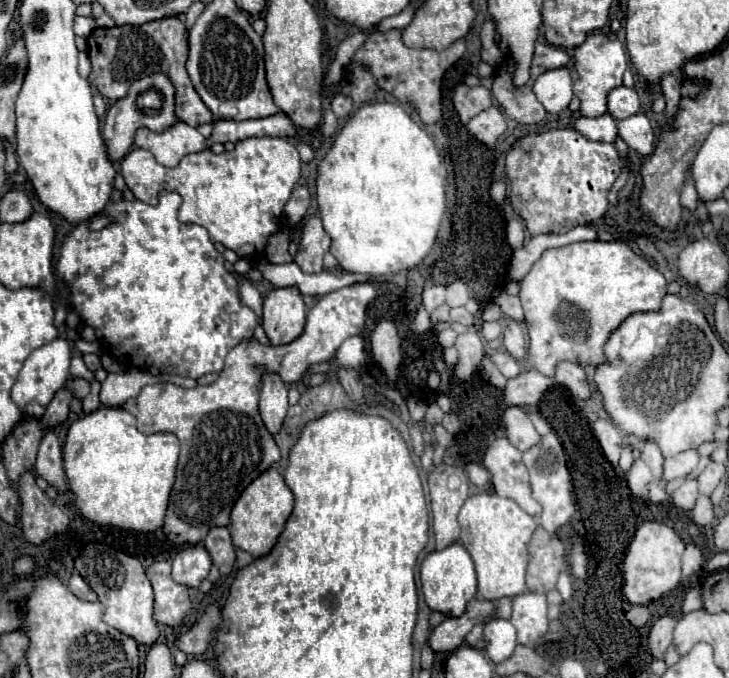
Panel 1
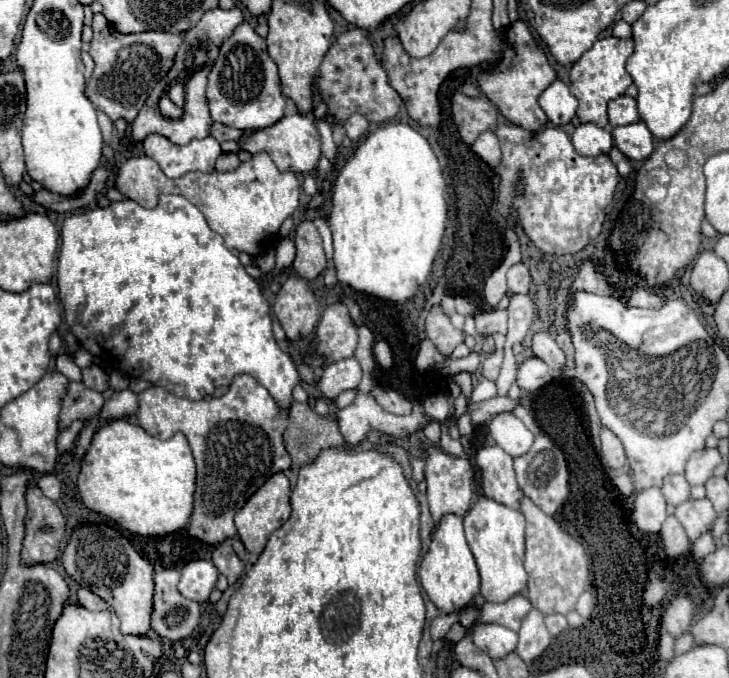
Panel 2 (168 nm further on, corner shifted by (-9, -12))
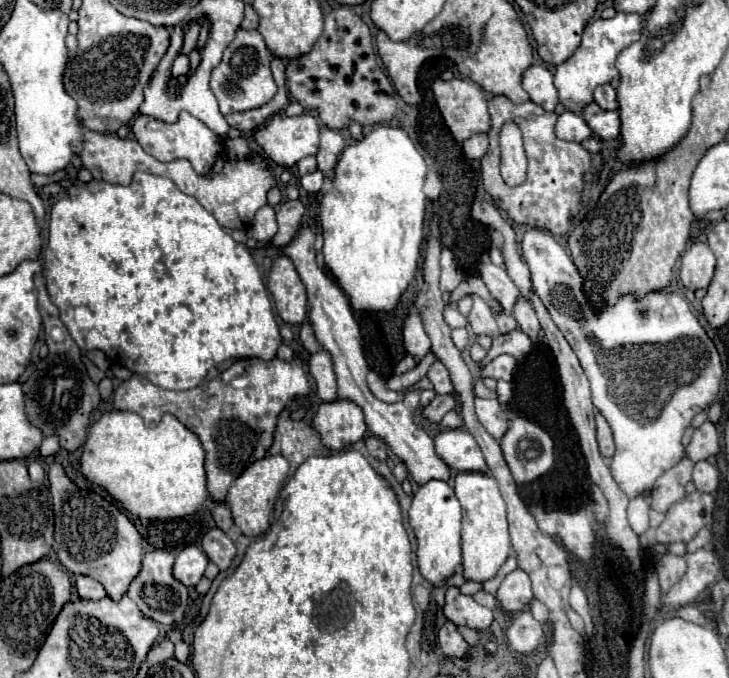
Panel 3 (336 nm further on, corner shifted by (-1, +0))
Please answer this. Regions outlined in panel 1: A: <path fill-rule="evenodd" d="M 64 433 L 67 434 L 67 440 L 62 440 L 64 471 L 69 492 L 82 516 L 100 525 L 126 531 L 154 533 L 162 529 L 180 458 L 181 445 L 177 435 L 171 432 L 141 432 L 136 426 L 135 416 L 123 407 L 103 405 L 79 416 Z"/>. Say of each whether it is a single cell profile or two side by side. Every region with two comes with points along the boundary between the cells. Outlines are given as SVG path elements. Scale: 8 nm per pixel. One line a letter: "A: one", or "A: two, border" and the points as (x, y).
A: one

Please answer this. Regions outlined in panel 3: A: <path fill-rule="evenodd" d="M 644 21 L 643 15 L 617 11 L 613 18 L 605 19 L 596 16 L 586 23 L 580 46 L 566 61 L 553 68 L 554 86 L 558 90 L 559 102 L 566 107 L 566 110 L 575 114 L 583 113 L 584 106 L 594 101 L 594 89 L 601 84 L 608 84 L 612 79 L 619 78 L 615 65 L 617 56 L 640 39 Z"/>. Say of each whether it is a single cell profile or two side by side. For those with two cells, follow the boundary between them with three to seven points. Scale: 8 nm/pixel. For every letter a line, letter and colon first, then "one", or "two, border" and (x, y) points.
A: one

